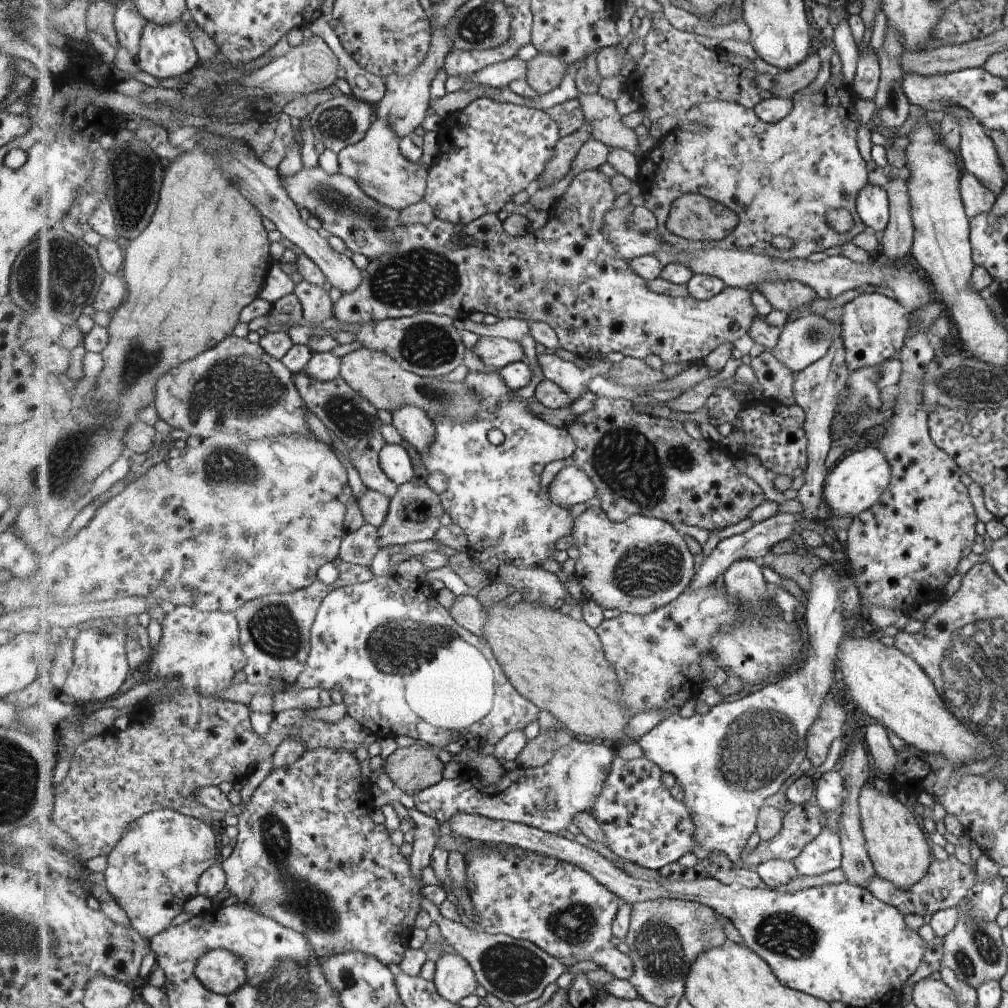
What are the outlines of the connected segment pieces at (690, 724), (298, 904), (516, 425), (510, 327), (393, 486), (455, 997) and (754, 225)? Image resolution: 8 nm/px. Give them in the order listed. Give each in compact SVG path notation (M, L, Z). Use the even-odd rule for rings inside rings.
M823 566L812 577L812 590L806 595L808 606L804 611L811 650L808 657L799 664L799 668L743 698L719 703L706 714L695 713L693 716L684 717L677 713L667 717L637 741L645 758L658 764L664 772L670 772L680 784L684 792L682 801L690 811L696 828L696 845L692 852L700 860L711 854L725 853L731 857L736 867L742 868L740 860L743 849L751 834L758 830L758 816L765 800L777 794L783 782L791 778L805 760L808 732L819 718L823 703L830 695L831 686L835 684L835 671L838 670L836 659L842 640L848 635L843 600L840 599L842 573L837 572L842 572L842 566Z
M318 748L307 751L289 768L273 770L261 784L254 790L250 801L245 804L245 809L238 816L237 842L231 855L221 860L222 867L226 870L228 892L235 896L241 907L251 907L255 912L276 920L279 924L303 933L310 945L315 948L321 960L338 954L361 951L366 955L378 958L383 963L399 966L409 950L409 936L416 926L416 919L422 908L422 889L417 888L417 880L412 873L410 857L403 857L399 852L401 848L393 844L389 832L384 825L375 824L369 813L369 796L361 782L361 764L358 758L341 749Z
M485 366L482 372L469 371L465 378L465 382L480 394L480 397L482 398L481 410L477 413L477 416L468 423L458 424L457 421L452 421L445 417L433 417L433 420L436 422L436 441L430 446L429 452L426 455L422 454L422 460L430 472L439 471L448 480L448 489L443 494L440 494L444 512L450 516L453 523L457 523L465 529L469 542L469 556L473 562L477 563L480 568L483 568L487 578L493 582L505 583L513 592L514 589L515 591L522 590L523 600L532 602L534 605L543 605L544 607L552 609L563 608L565 598L567 598L567 588L565 588L565 584L559 580L559 576L545 570L545 568L541 566L541 563L543 560L547 560L547 558L550 559L551 556L553 556L553 552L557 549L556 544L559 539L572 534L576 518L571 516L570 509L565 508L560 504L555 504L555 501L551 500L549 486L545 489L546 493L543 493L541 474L543 474L543 470L545 470L547 464L551 464L551 462L555 462L555 460L569 458L569 456L572 457L576 449L576 444L574 437L571 436L567 427L558 427L549 424L546 420L539 418L530 409L529 400L520 400L515 398L515 396L511 396L511 392L513 391L508 387L508 384L503 382L503 379L498 372L499 370L495 370L495 368L489 366ZM493 428L498 428L504 433L505 440L499 445L495 445L489 440L489 430L493 430Z
M462 317L456 320L456 327L461 330L469 330L478 334L480 337L501 337L507 340L517 341L525 336L531 336L531 327L526 320L509 317L500 319L494 325L477 323L469 317Z
M301 369L294 376L294 383L309 410L320 417L326 428L341 437L349 447L350 452L347 456L358 470L365 486L392 499L400 485L382 469L380 463L380 452L387 442L382 431L383 424L376 417L377 408L341 376L329 382L321 382L316 381L305 369Z
M445 953L435 962L434 981L438 991L451 1002L457 1003L469 994L480 994L482 987L471 963L459 953Z
M840 75L829 78L820 90L811 94L806 89L798 91L793 97L793 110L783 120L773 124L761 120L755 109L736 102L714 100L699 103L689 112L687 120L691 123L702 120L706 122L705 125L699 123L696 128L677 126L639 158L641 163L637 184L642 195L648 196L644 206L658 218L659 228L656 235L661 241L675 246L689 244L687 239L669 230L667 221L676 199L695 193L712 198L739 215L740 223L732 234L737 239L735 246L745 251L759 250L770 257L783 260L805 259L811 254L815 256L817 252L835 246L841 248L845 243L850 243L857 234L867 230L867 225L858 214L858 193L869 182L870 168L869 163L863 160L861 150L857 148L857 128L861 123L855 111L856 98L853 89L845 85ZM840 208L851 212L856 220L856 225L849 234L843 236L831 228L826 219L827 211ZM779 235L789 237L799 246L795 248L797 254L791 254L793 250L781 250L774 245L774 238Z

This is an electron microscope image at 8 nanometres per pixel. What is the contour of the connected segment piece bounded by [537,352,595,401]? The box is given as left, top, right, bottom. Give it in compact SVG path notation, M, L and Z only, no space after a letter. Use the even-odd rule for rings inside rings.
M537 352L537 363L545 378L556 382L574 401L588 391L589 380L595 376L592 368L581 370L571 361L561 360L550 352Z

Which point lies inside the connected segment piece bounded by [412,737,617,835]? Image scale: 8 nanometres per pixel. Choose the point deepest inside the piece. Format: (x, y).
(547, 797)

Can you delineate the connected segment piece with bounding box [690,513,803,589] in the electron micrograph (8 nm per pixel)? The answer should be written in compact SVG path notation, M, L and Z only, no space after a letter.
M777 513L775 516L772 516L763 522L753 524L753 526L744 533L721 540L713 551L711 551L711 554L703 560L690 588L707 588L708 586L715 584L715 580L717 580L719 576L724 576L730 569L730 566L738 560L757 560L757 558L764 558L765 555L768 555L771 552L771 548L773 548L777 542L787 540L789 536L793 536L793 532L800 535L801 532L803 532L801 530L801 522L797 520L795 513Z

